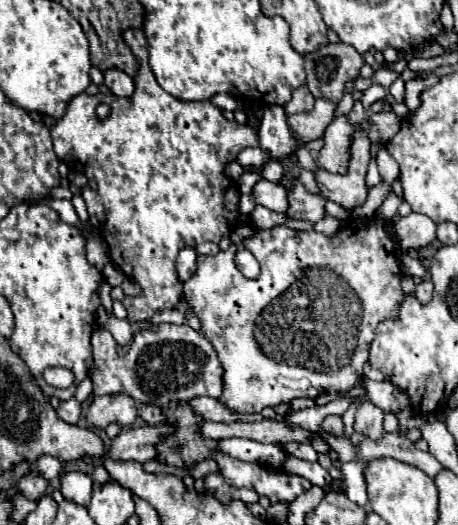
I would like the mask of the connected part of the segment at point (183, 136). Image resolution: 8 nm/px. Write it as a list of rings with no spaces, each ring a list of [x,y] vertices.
[[[128,28],[122,32],[122,38],[138,62],[138,72],[134,76],[136,90],[130,102],[110,102],[108,118],[100,120],[96,116],[96,106],[104,104],[104,94],[90,96],[82,92],[68,102],[62,118],[50,128],[50,134],[58,160],[70,164],[72,170],[82,170],[86,178],[92,176],[96,180],[98,196],[106,210],[102,236],[110,246],[110,260],[144,290],[142,296],[126,296],[122,304],[128,310],[130,322],[148,322],[156,310],[174,308],[182,298],[182,282],[174,266],[178,252],[184,246],[198,246],[206,240],[218,244],[240,224],[240,190],[236,182],[226,176],[224,168],[228,162],[236,160],[242,148],[258,146],[258,134],[250,126],[228,122],[222,110],[210,100],[184,102],[166,94],[150,70],[144,32]]]

